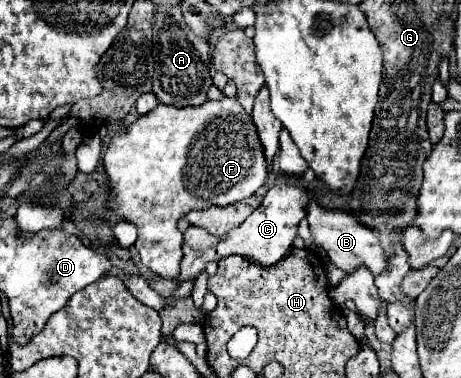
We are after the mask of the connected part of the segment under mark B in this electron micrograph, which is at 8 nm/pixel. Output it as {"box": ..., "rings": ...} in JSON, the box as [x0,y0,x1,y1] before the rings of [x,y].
{"box":[306,201,388,275],"rings":[[[310,201],[306,207],[306,217],[310,223],[310,233],[314,237],[316,249],[322,249],[328,255],[328,259],[342,271],[354,271],[356,265],[366,265],[374,275],[378,275],[386,269],[388,255],[380,247],[376,231],[368,229],[366,225],[360,225],[360,221],[356,221],[356,217],[352,217],[350,211],[326,209],[316,201]]]}

